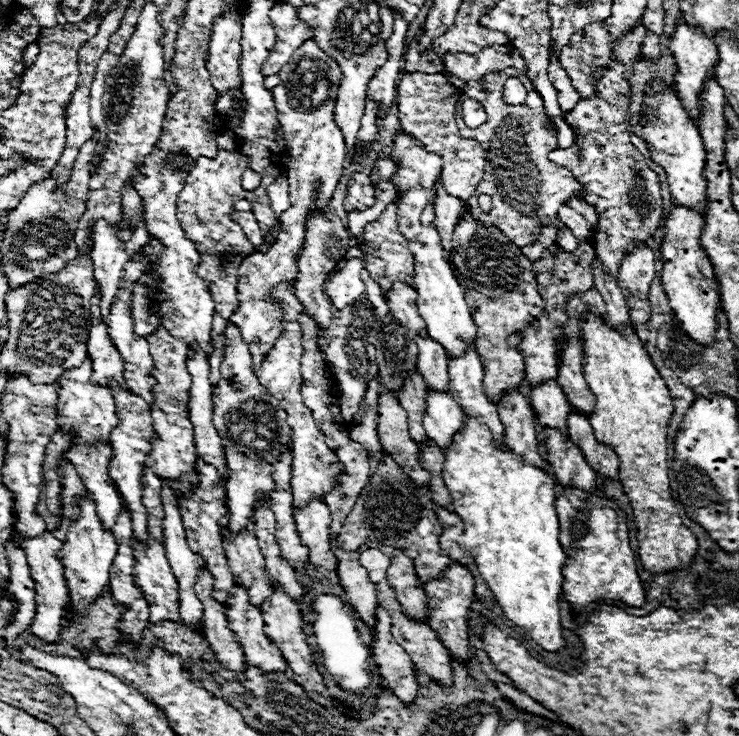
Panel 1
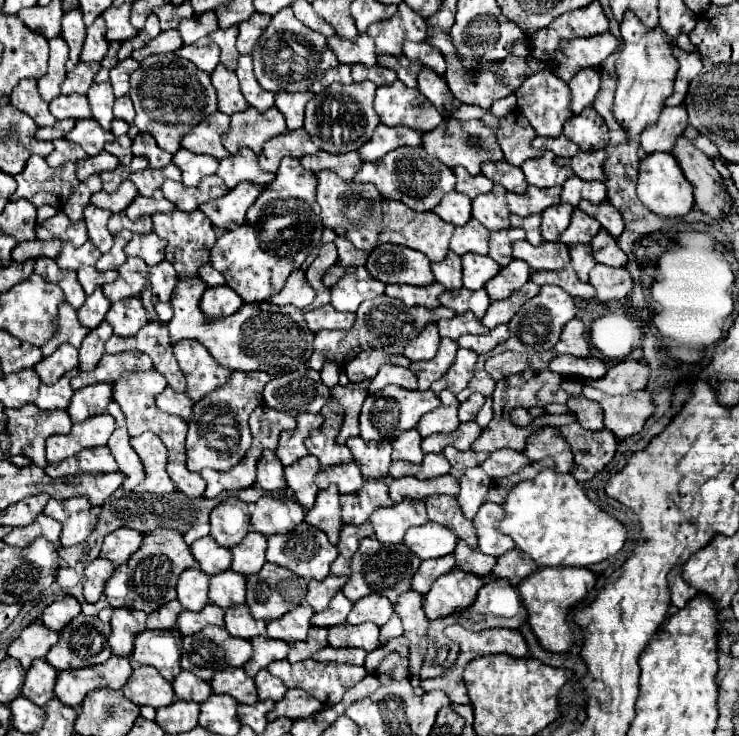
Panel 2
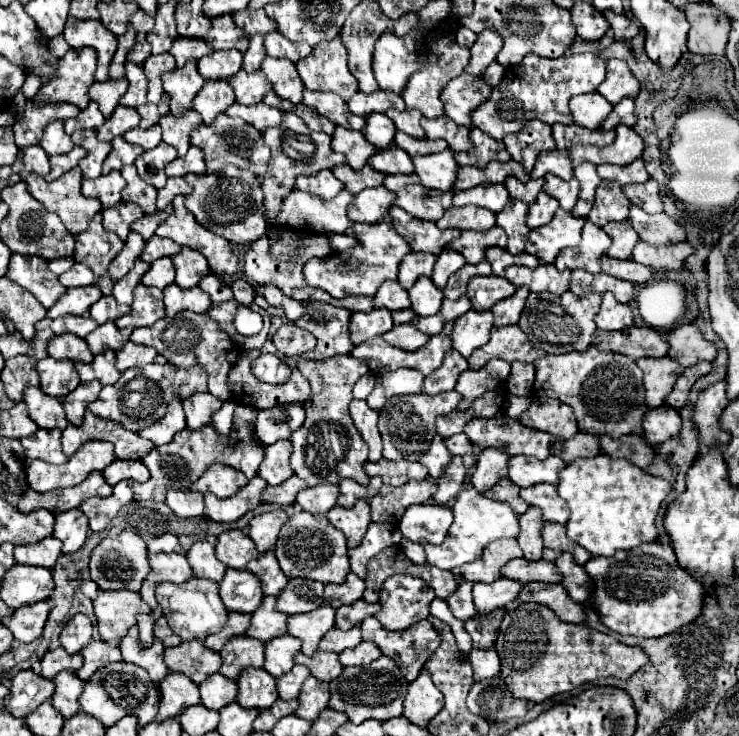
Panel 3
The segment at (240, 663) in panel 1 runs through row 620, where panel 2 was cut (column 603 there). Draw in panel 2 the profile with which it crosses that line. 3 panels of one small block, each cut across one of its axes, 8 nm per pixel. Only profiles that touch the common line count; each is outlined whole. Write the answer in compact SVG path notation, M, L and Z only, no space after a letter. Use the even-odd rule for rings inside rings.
M580 200L578 208L582 212L586 212L588 216L592 216L594 220L600 222L600 226L612 236L612 238L618 238L624 230L624 220L620 220L620 212L616 212L616 208L608 202L602 202L602 204L592 204L588 200Z

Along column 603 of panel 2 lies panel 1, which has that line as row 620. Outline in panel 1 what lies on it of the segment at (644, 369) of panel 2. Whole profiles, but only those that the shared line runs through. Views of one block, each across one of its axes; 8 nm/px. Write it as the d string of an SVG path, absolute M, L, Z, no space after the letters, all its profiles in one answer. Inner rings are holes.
M376 608L376 628L372 636L372 658L378 666L378 674L384 678L386 688L390 688L404 704L414 704L420 684L416 682L416 672L406 650L392 638L392 618L384 608Z

